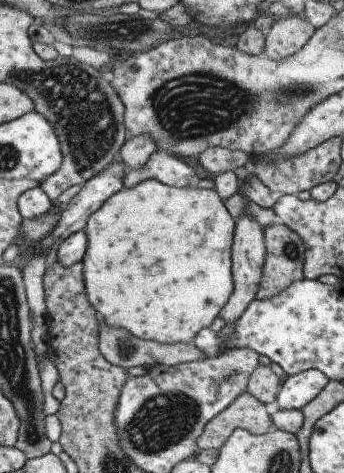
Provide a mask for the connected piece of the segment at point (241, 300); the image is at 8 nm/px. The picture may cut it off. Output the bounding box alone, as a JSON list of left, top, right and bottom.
[219,214,266,323]

